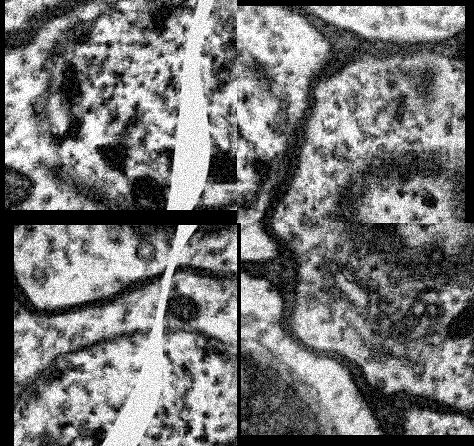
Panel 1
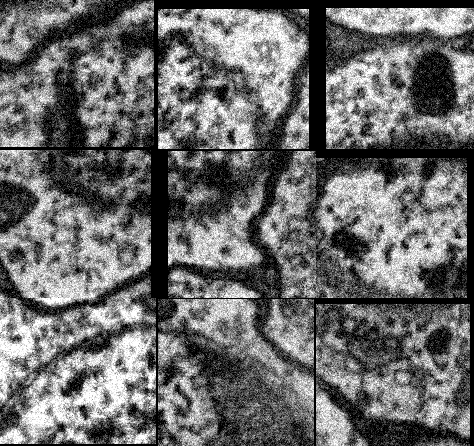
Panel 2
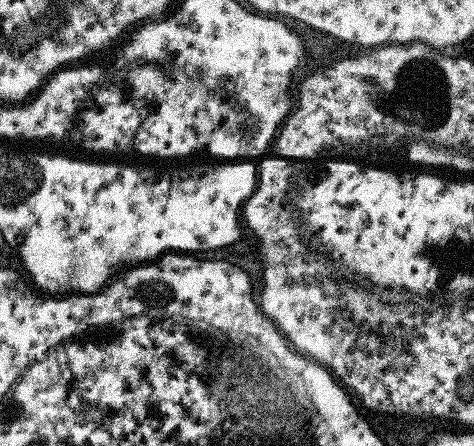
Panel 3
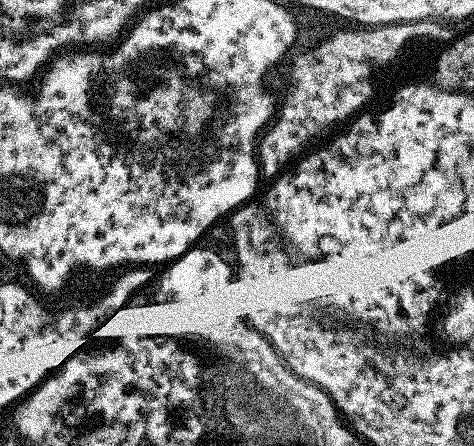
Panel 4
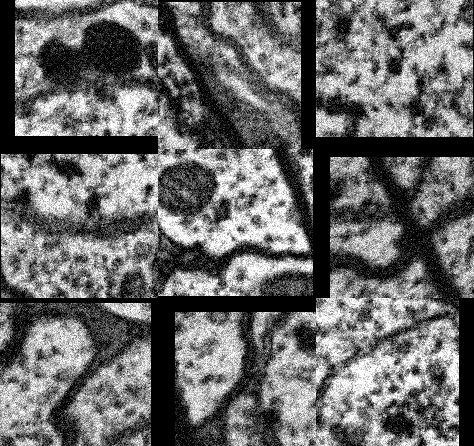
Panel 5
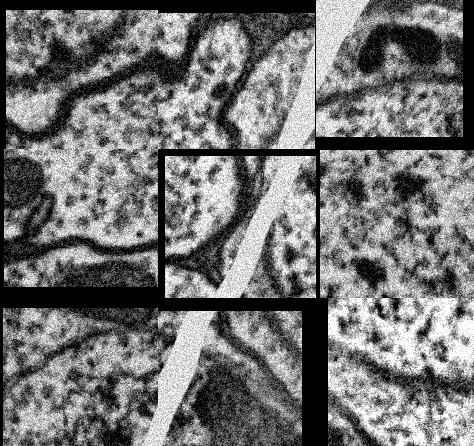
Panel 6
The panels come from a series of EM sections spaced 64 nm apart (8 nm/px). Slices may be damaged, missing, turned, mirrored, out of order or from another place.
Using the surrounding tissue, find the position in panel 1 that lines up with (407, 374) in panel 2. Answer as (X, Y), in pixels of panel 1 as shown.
(424, 359)

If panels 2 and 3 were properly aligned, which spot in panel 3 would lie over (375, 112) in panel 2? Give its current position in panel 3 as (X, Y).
(364, 121)

